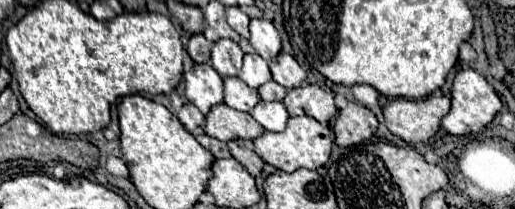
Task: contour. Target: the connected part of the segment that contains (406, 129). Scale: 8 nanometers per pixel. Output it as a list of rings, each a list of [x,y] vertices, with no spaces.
[[[430,95],[426,99],[394,99],[384,107],[384,119],[390,133],[414,145],[428,141],[440,129],[440,119],[450,111],[450,99]]]

